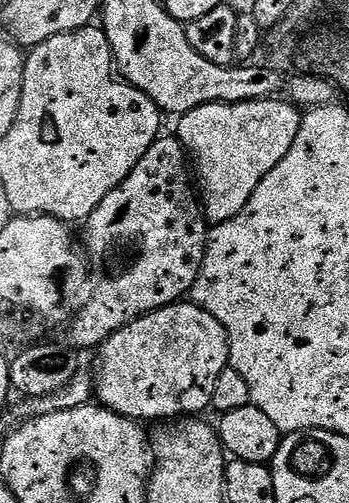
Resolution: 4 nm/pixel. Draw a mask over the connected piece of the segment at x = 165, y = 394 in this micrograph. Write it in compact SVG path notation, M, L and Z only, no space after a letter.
M180 300L174 302L172 306L142 314L137 320L133 320L128 326L113 332L113 336L106 338L103 345L98 347L97 354L99 354L99 359L96 360L95 366L93 365L93 373L95 376L95 398L98 405L106 406L108 410L115 414L136 420L144 420L143 418L175 418L171 420L179 420L184 416L197 416L200 415L197 414L199 412L207 412L211 407L214 385L217 384L221 372L228 369L231 357L228 346L228 333L225 332L224 325L211 313L205 312L204 309L201 309L200 306L195 305L190 300Z

